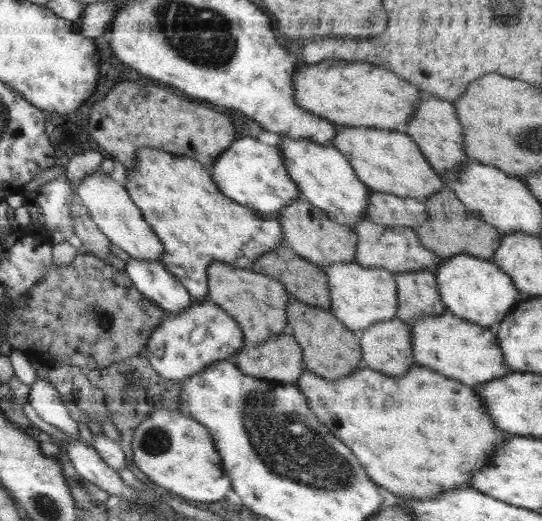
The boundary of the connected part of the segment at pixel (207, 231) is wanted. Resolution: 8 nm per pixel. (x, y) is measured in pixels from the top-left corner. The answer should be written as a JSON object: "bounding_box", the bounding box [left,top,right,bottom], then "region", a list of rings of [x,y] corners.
{"bounding_box":[124,146,284,300],"region":[[[139,146],[134,150],[137,159],[135,165],[126,170],[127,182],[124,188],[162,243],[163,253],[158,262],[184,285],[193,300],[209,298],[207,270],[212,262],[227,262],[232,266],[251,270],[255,260],[284,244],[284,233],[278,219],[265,219],[251,208],[220,194],[214,180],[210,178],[209,170],[197,160],[153,146]]]}

